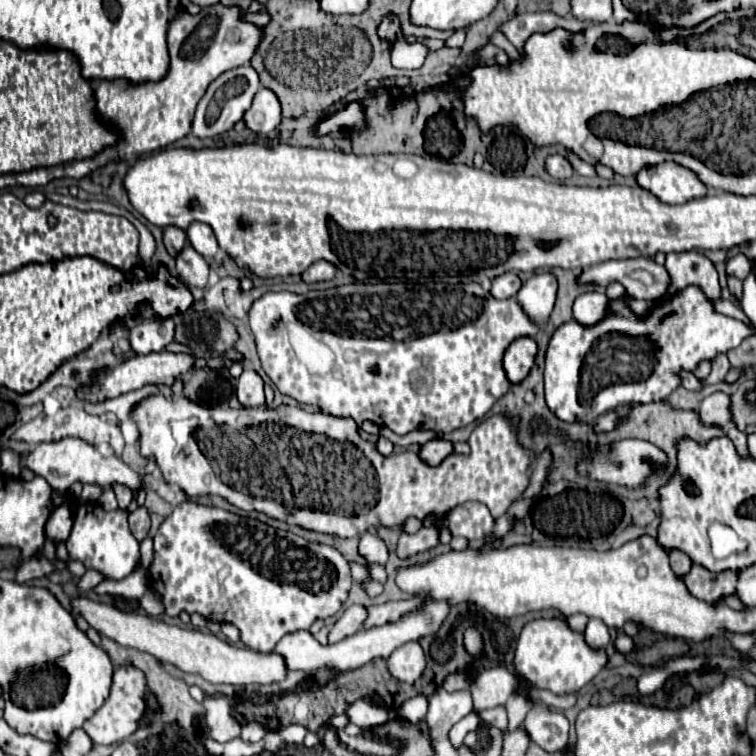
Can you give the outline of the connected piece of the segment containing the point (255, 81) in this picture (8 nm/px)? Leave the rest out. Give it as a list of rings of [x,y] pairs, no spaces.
[[[237,66],[227,72],[223,72],[217,80],[213,80],[205,92],[205,96],[199,100],[193,120],[193,136],[197,138],[213,138],[223,132],[229,132],[239,120],[243,120],[243,114],[249,110],[253,96],[259,90],[259,78],[257,72],[251,66]]]

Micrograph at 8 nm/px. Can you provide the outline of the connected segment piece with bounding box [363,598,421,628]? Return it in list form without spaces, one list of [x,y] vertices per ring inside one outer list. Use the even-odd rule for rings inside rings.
[[[421,598],[387,602],[381,606],[367,606],[367,618],[363,622],[363,628],[373,628],[373,626],[383,626],[387,622],[397,622],[397,618],[401,618],[409,610],[415,610],[419,606],[419,602],[421,602]]]

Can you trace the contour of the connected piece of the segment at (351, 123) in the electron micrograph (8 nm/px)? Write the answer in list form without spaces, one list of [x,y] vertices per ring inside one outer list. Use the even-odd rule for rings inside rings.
[[[353,102],[353,104],[349,104],[345,110],[339,110],[337,114],[325,118],[325,120],[317,126],[315,134],[321,136],[321,134],[329,134],[329,132],[341,130],[341,128],[359,130],[363,124],[365,124],[365,112],[363,112],[361,104]]]

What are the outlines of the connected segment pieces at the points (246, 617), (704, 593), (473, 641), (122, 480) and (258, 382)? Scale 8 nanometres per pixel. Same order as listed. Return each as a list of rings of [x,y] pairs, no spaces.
[[[189,500],[173,510],[173,514],[161,524],[153,542],[155,558],[147,572],[147,580],[149,588],[161,594],[165,614],[179,616],[179,612],[197,612],[207,620],[235,624],[241,630],[243,644],[257,652],[269,652],[285,634],[309,630],[315,620],[333,616],[345,604],[353,584],[349,564],[335,548],[307,542],[263,522]]]
[[[693,564],[691,572],[683,576],[689,592],[695,598],[705,598],[705,602],[719,602],[721,596],[733,594],[733,582],[737,582],[737,572],[709,572],[703,566]]]
[[[469,627],[465,630],[463,642],[465,642],[465,650],[469,652],[469,656],[477,656],[483,649],[482,637],[474,627]]]
[[[63,438],[61,442],[43,442],[35,444],[33,452],[27,458],[21,458],[23,466],[29,466],[37,476],[43,476],[53,490],[59,490],[63,494],[69,492],[73,482],[81,484],[97,484],[101,488],[111,488],[113,484],[123,484],[133,492],[139,492],[145,488],[143,478],[131,470],[121,458],[117,456],[101,456],[93,446],[87,442],[81,442],[79,438]]]
[[[249,368],[243,370],[243,374],[236,381],[235,392],[239,402],[245,408],[253,408],[253,406],[263,406],[265,404],[263,380],[261,380],[261,376],[255,370],[249,370]]]

